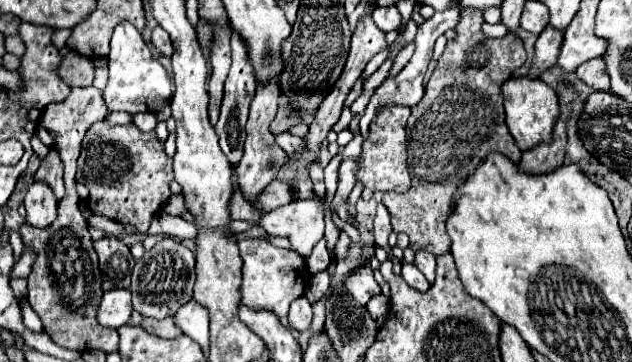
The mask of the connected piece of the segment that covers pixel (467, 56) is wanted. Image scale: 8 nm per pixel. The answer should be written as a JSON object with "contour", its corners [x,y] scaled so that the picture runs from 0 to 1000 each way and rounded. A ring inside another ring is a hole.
{"contour":[[[736,69],[707,119],[669,273],[650,301],[644,334],[644,456],[650,522],[641,533],[609,533],[606,561],[619,594],[622,638],[647,655],[653,693],[672,688],[685,704],[710,693],[707,605],[717,577],[717,539],[752,478],[777,423],[793,423],[812,450],[824,445],[796,307],[793,235],[831,174],[831,130],[809,91],[796,108],[767,102],[761,80]]]}

